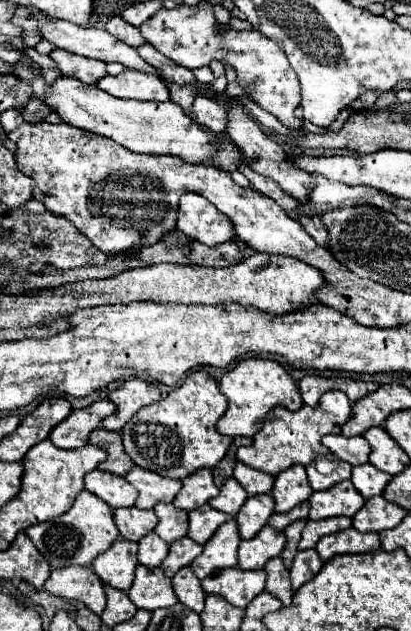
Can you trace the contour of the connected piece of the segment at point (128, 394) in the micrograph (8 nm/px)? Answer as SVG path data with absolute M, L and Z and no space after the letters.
M129 379L119 389L109 391L107 399L115 403L117 411L111 417L103 419L103 427L107 431L121 431L123 425L127 421L131 421L141 407L159 401L161 399L161 391L157 389L157 385L153 385L149 381Z

